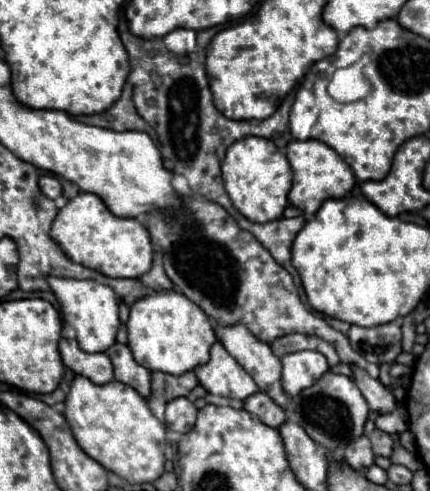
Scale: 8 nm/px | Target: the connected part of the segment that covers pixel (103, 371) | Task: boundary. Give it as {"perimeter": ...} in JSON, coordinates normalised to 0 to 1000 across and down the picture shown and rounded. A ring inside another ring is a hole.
{"perimeter":[[[142,690],[137,719],[151,747],[174,756],[179,764],[198,764],[226,784],[244,784],[263,772],[263,743],[253,739],[253,727],[244,719],[202,719],[184,711],[174,690]]]}

